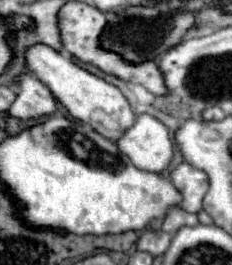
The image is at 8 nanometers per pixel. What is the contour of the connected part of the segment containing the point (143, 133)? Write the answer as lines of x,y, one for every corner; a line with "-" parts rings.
138,115
136,123
118,137
116,145
142,171
154,171
154,173
164,171
170,165
170,159
172,159
172,139
170,139
170,133
168,133
166,125
162,121
158,121
158,119
154,119
152,115

